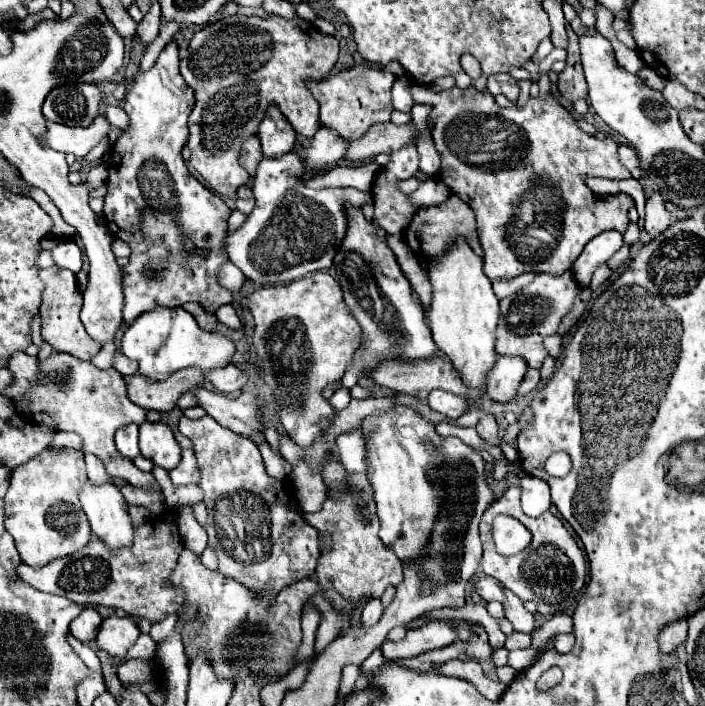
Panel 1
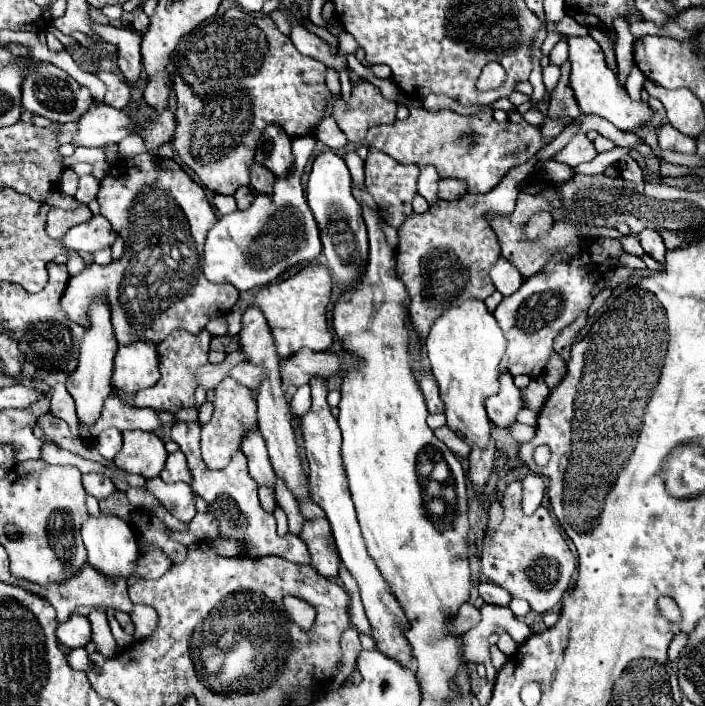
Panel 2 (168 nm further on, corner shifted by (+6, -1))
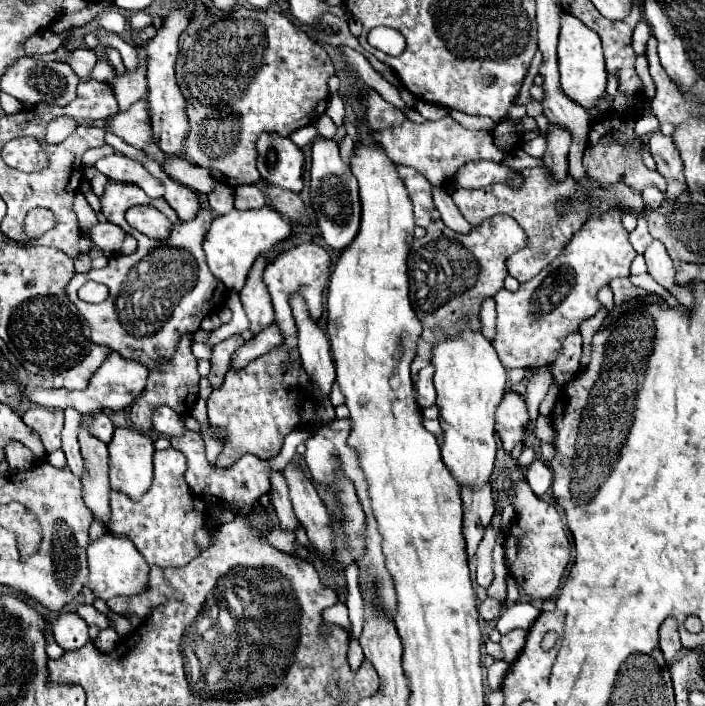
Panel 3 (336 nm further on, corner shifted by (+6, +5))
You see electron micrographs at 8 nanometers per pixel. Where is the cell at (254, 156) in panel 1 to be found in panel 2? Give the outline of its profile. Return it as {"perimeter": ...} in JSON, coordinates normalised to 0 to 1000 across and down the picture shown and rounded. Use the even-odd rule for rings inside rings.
{"perimeter":[[[359,229],[359,235],[356,235],[356,266],[362,272],[379,272],[379,261],[384,261],[384,249],[387,246],[373,232]]]}

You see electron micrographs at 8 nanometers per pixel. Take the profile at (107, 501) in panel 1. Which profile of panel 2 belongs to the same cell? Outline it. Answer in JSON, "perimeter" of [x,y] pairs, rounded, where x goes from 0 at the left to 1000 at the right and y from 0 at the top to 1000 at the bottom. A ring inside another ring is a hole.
{"perimeter":[[[143,725],[140,731],[126,728],[126,734],[115,745],[115,759],[123,776],[123,788],[126,788],[123,793],[129,802],[143,807],[146,813],[186,816],[186,810],[191,807],[191,793],[197,788],[197,773],[194,773],[191,754],[174,734],[155,725]]]}

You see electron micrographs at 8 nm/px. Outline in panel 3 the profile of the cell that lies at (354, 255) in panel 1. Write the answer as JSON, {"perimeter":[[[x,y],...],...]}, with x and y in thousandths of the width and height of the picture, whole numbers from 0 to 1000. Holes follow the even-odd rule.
{"perimeter":[[[452,195],[444,201],[444,218],[441,218],[441,286],[450,300],[450,317],[455,326],[455,334],[470,351],[487,354],[504,331],[509,329],[509,312],[512,312],[512,289],[506,275],[506,255],[498,246],[495,232],[489,232],[481,221],[481,207],[472,198]]]}

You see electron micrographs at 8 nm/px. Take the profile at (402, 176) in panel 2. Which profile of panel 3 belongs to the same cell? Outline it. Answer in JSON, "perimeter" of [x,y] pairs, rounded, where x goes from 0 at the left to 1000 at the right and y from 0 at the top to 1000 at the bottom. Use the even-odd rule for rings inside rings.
{"perimeter":[[[563,235],[566,241],[566,249],[572,252],[577,269],[580,269],[580,278],[583,278],[583,286],[586,286],[586,295],[589,295],[589,314],[591,320],[597,323],[606,323],[614,312],[611,300],[617,297],[617,289],[614,289],[614,263],[611,258],[594,246],[589,238],[580,238],[580,235]]]}

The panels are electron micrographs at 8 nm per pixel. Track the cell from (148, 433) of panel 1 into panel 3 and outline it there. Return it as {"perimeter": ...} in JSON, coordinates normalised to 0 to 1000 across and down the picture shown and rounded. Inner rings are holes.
{"perimeter":[[[166,606],[160,612],[155,635],[155,663],[157,663],[157,691],[163,697],[174,697],[186,708],[197,708],[214,688],[214,671],[217,671],[217,626],[186,609],[186,606]]]}

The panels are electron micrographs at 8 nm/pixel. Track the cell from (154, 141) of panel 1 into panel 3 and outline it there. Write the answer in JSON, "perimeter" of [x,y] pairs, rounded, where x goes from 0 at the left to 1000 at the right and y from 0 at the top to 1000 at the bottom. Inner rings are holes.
{"perimeter":[[[155,258],[143,280],[143,300],[160,317],[166,317],[177,331],[194,340],[194,354],[183,363],[157,365],[146,382],[129,382],[123,388],[106,388],[95,405],[95,419],[121,448],[129,462],[129,482],[140,490],[152,490],[157,499],[174,507],[200,513],[211,524],[220,524],[217,510],[237,510],[245,504],[254,479],[265,470],[277,470],[291,448],[308,442],[319,433],[322,408],[299,388],[291,360],[285,351],[288,331],[302,312],[296,297],[282,297],[279,309],[268,314],[254,314],[248,297],[234,283],[217,283],[191,261]],[[191,289],[214,289],[228,297],[245,317],[248,326],[234,343],[211,340],[206,331],[191,329],[177,312],[177,300]],[[135,397],[155,408],[155,419],[143,431],[115,428],[109,411],[123,399]],[[305,428],[305,431],[302,431]]]}

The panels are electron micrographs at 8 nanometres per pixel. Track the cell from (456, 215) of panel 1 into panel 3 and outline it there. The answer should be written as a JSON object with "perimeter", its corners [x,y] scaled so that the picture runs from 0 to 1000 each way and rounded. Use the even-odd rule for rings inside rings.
{"perimeter":[[[699,306],[688,312],[682,320],[674,320],[668,331],[645,331],[637,326],[626,312],[611,314],[606,323],[606,331],[594,340],[586,343],[583,357],[580,357],[580,422],[583,433],[591,445],[591,450],[600,459],[600,470],[594,476],[591,487],[591,504],[583,516],[583,530],[586,538],[591,535],[591,527],[603,518],[611,516],[611,496],[628,476],[643,476],[645,467],[654,467],[657,462],[668,462],[668,467],[682,467],[682,453],[679,453],[679,439],[688,422],[699,422],[708,408],[713,408],[713,397],[719,391],[719,365],[739,354],[745,348],[748,337],[742,331],[742,323],[733,320],[730,312],[722,306]]]}

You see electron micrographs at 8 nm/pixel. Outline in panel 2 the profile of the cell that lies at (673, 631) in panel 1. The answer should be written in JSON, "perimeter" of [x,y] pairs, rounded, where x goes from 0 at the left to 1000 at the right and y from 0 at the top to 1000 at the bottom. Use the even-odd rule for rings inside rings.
{"perimeter":[[[963,895],[960,901],[955,901],[952,912],[949,912],[949,935],[957,935],[963,929],[963,924],[972,918],[974,912],[974,898],[972,895]]]}

